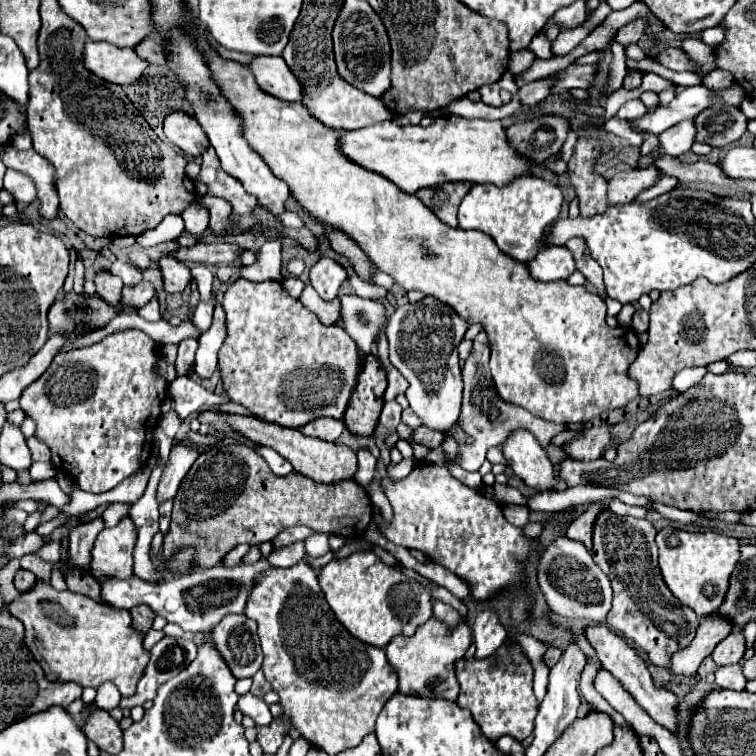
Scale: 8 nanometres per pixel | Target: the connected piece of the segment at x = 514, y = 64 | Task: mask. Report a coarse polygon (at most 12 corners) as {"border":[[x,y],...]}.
{"border":[[531,50],[512,52],[509,70],[521,74],[531,66]]}

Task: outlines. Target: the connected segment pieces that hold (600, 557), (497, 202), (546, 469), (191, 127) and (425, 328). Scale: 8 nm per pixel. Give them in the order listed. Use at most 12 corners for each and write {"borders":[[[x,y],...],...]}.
{"borders":[[[603,510],[607,626],[669,672],[699,618],[667,590],[649,520]],[[529,174],[475,184],[459,228],[527,262],[557,220],[557,184]],[[517,430],[501,446],[525,486],[553,492],[559,478],[531,432]],[[173,112],[165,134],[187,156],[201,156],[209,146],[193,116]],[[433,296],[387,322],[389,362],[425,426],[461,414],[469,324]]]}

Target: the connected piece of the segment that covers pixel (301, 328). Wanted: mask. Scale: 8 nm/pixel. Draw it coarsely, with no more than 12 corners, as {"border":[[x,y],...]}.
{"border":[[281,282],[229,284],[225,394],[343,418],[361,356]]}

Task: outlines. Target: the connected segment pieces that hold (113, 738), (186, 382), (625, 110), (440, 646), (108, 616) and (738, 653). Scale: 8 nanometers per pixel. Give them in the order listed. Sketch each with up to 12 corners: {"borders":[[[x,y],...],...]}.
{"borders":[[[105,710],[83,732],[103,752],[123,748],[123,732]],[[189,376],[175,378],[169,394],[179,418],[221,406],[227,396],[205,390]],[[640,99],[626,102],[615,115],[629,120],[641,117],[647,108]],[[431,618],[385,648],[399,692],[457,700],[455,662],[471,646],[463,618]],[[43,582],[9,610],[47,680],[135,694],[127,610]],[[731,632],[713,650],[717,666],[737,664],[747,646],[741,632]]]}

